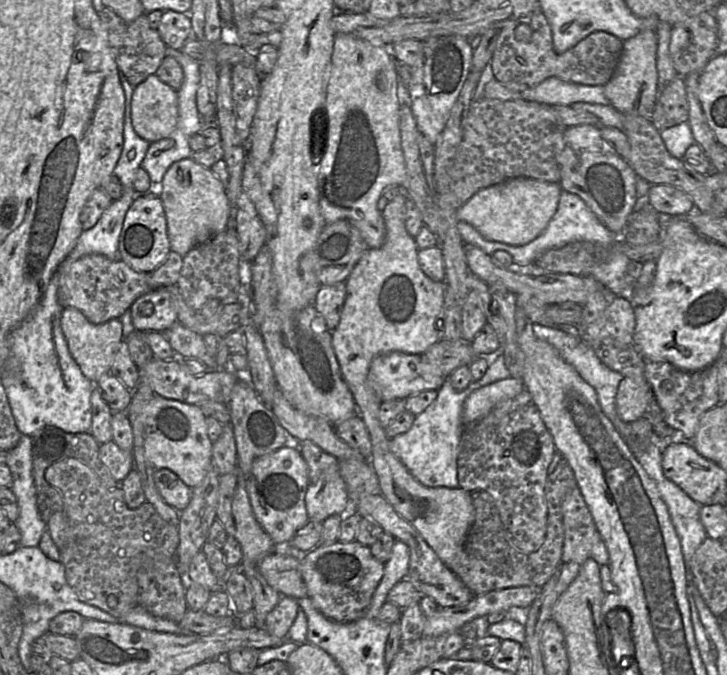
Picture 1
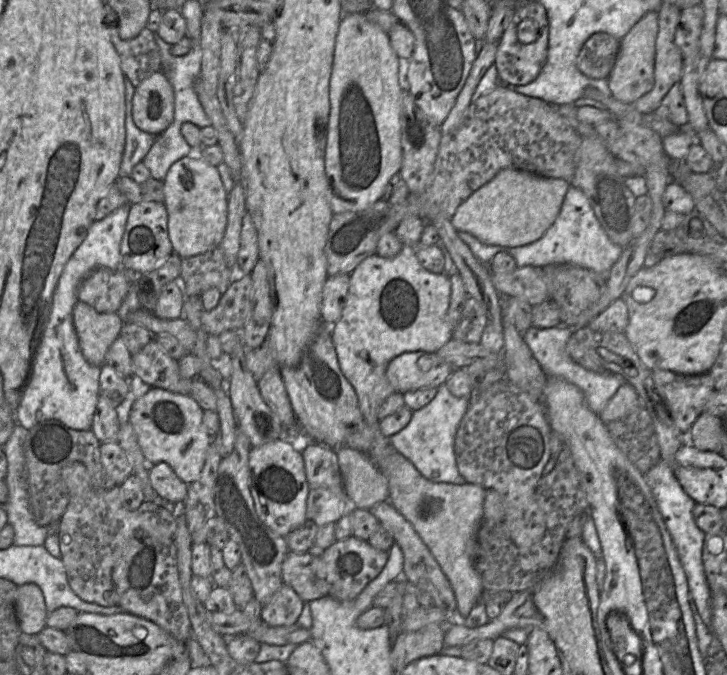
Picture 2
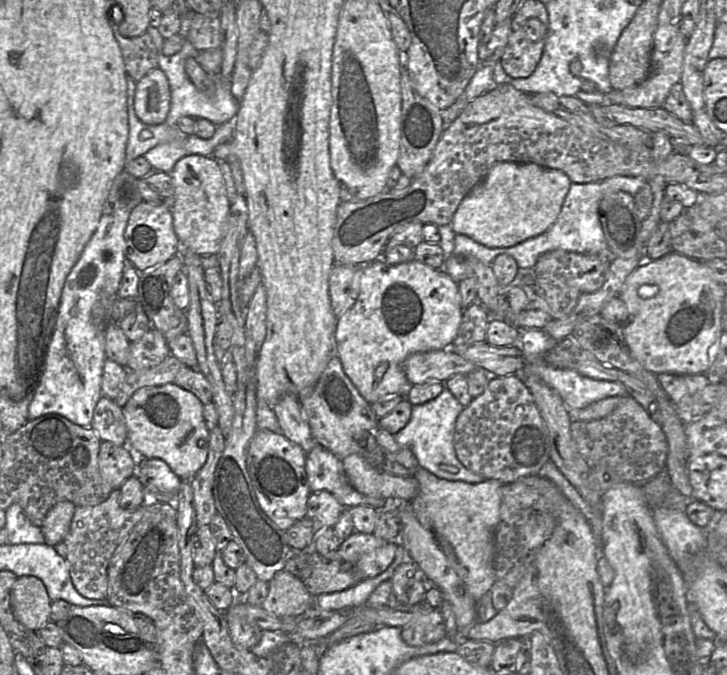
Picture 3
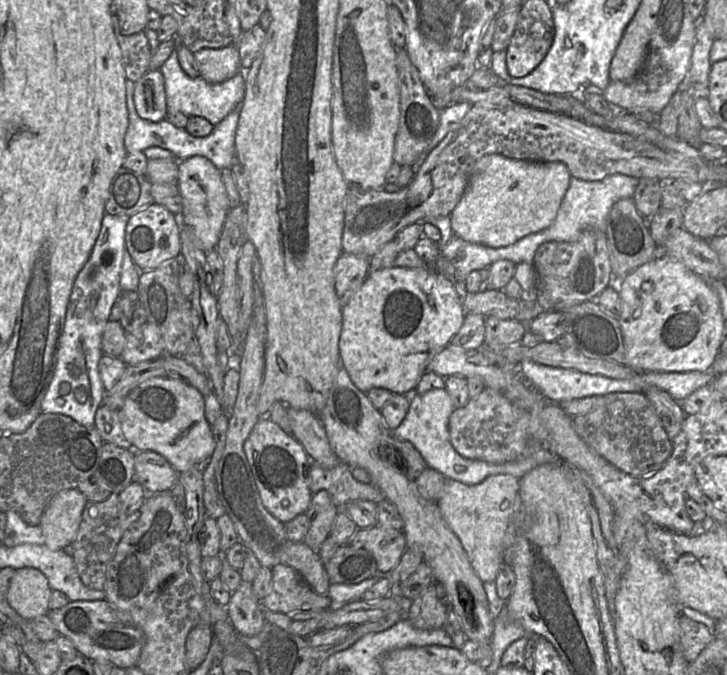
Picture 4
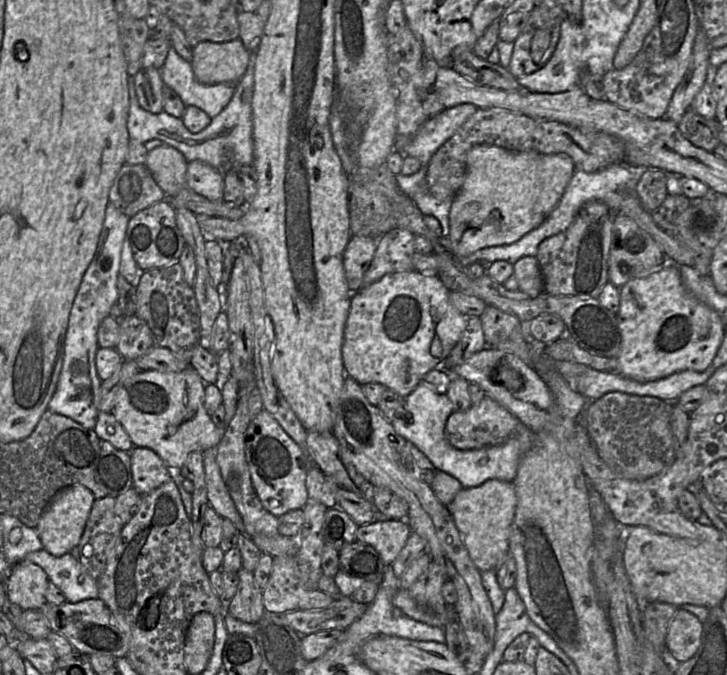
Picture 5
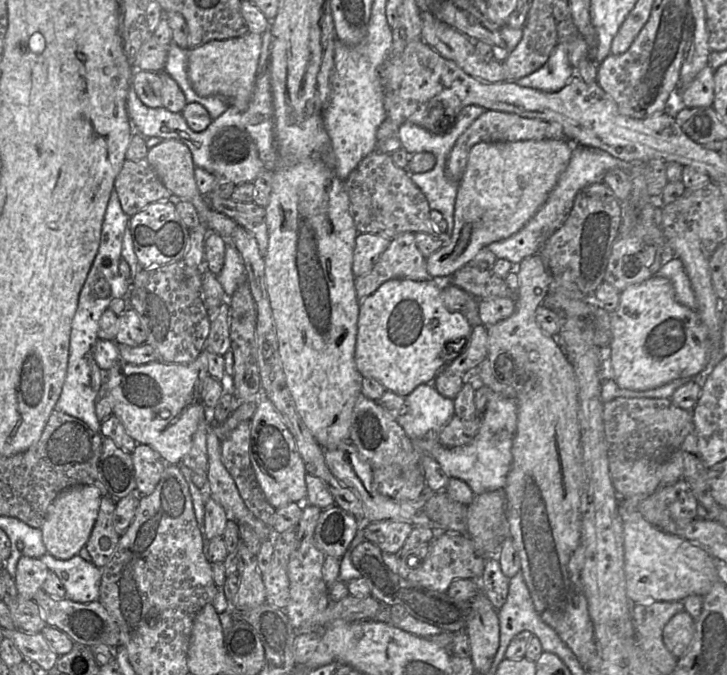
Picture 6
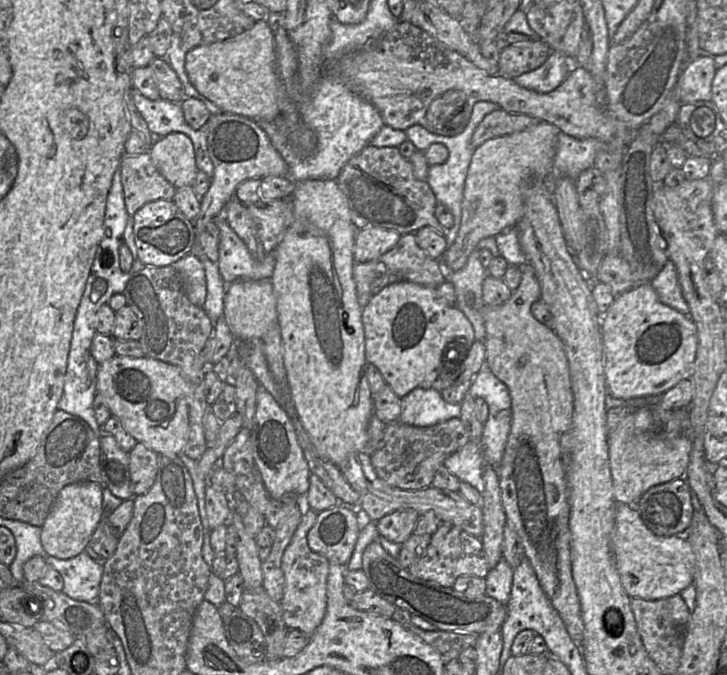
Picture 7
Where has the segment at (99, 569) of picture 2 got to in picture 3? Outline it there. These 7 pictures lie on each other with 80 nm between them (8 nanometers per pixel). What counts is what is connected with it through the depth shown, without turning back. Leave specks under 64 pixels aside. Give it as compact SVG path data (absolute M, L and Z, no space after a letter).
M114 489L105 501L96 506L76 506L69 532L63 540L63 543L67 546L66 560L69 564L72 583L76 590L88 599L107 599L109 562L117 547L136 524L147 518L177 521L177 511L167 503L144 502L137 509L127 511L120 507L119 498L120 489Z

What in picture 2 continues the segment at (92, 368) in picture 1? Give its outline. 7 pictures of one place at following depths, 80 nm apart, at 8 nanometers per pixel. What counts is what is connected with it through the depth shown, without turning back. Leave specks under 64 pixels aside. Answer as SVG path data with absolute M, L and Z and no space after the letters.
M78 301L73 308L73 324L80 350L88 363L101 367L111 344L120 336L123 322L115 313L99 313Z

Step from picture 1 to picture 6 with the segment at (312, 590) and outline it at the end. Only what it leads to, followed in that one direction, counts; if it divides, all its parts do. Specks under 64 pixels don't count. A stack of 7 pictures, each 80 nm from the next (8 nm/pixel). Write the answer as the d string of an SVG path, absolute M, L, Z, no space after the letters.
M383 520L366 525L363 528L363 534L366 541L378 546L382 552L397 554L413 528L407 522Z

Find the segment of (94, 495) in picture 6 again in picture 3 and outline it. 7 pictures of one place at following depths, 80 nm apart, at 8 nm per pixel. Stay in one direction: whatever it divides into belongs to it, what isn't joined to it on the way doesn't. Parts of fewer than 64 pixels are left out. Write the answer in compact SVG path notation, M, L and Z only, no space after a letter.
M70 501L56 503L46 514L40 526L45 544L54 547L63 542L69 532L76 505Z

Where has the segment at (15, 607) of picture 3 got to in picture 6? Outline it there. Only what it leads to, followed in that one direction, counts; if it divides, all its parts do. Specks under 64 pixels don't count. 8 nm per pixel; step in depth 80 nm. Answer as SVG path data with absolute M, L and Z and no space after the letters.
M22 556L17 563L14 579L18 594L33 599L36 592L42 589L49 571L39 558Z

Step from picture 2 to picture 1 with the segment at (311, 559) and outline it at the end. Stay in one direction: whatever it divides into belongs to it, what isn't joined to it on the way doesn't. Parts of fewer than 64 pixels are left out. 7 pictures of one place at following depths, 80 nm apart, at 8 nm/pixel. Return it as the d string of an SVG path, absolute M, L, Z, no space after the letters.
M271 553L260 560L258 569L268 584L281 596L295 599L308 596L300 571L300 559L293 554Z

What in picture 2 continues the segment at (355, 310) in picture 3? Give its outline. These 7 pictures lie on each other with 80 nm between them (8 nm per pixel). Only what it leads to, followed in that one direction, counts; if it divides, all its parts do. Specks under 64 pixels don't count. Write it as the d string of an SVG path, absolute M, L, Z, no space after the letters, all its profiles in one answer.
M403 245L400 253L394 258L383 258L378 256L377 254L371 255L364 259L350 274L349 290L345 306L343 308L340 319L337 322L335 322L334 325L332 326L332 341L335 347L341 372L343 373L345 378L349 381L349 383L352 385L358 397L359 408L361 414L363 415L364 422L374 431L381 431L379 427L380 420L377 417L379 407L387 397L395 393L393 387L390 385L386 377L386 370L391 360L407 352L437 353L439 349L441 349L447 342L449 342L453 338L453 333L456 326L450 322L450 318L448 315L450 296L451 296L450 277L446 273L434 274L427 271L419 263L416 257L416 246Z

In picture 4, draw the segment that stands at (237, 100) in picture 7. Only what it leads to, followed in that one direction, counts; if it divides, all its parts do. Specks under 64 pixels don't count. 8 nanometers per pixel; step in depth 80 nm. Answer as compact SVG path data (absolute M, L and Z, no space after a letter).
M237 45L203 48L194 53L200 77L210 83L221 83L239 73L240 54Z

